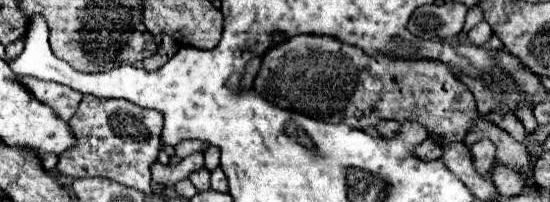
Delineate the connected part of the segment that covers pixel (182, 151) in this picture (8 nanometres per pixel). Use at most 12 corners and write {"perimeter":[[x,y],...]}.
{"perimeter":[[200,140],[176,144],[176,156],[186,158],[192,152],[204,152],[208,144]]}

